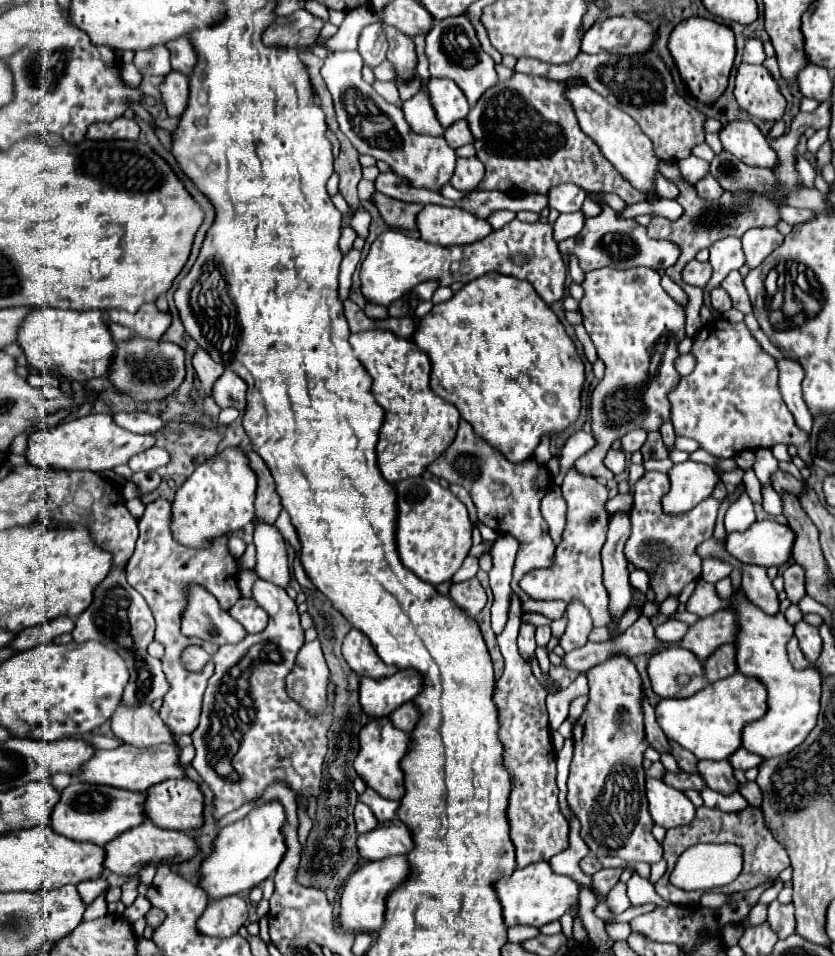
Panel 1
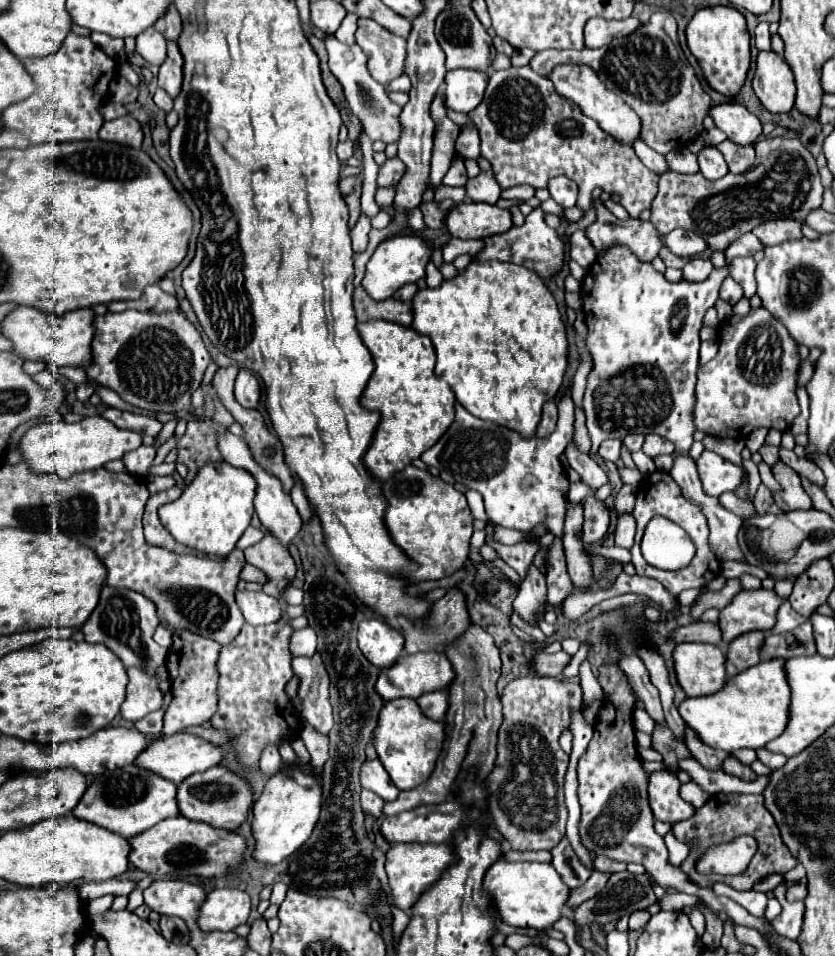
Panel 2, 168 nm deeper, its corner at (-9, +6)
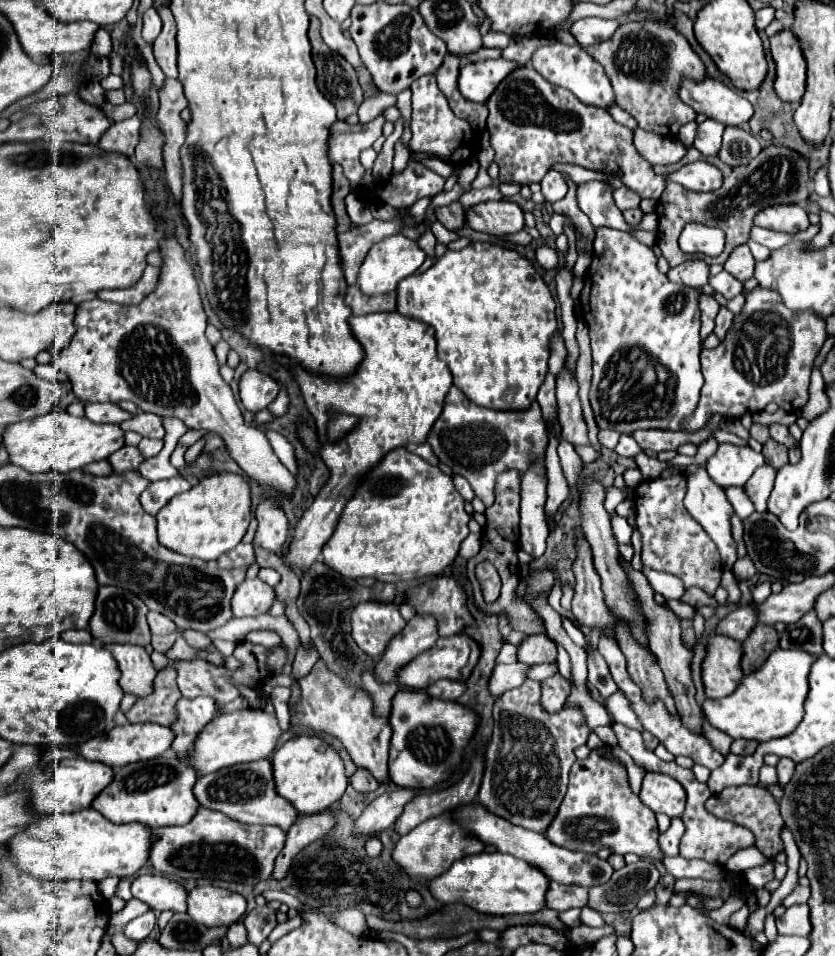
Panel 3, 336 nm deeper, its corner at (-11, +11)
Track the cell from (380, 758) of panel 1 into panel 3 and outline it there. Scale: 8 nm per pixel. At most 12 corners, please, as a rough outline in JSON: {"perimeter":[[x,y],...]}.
{"perimeter":[[425,692],[391,706],[391,782],[431,790],[481,718]]}

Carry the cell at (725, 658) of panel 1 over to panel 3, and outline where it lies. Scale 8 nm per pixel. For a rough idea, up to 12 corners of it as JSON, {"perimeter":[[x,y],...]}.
{"perimeter":[[759,624],[743,642],[743,672],[761,668],[779,646],[773,626]]}

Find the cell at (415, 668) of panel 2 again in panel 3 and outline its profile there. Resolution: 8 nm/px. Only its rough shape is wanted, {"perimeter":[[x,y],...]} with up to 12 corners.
{"perimeter":[[467,634],[439,638],[399,672],[427,688],[441,678],[467,680],[481,656]]}

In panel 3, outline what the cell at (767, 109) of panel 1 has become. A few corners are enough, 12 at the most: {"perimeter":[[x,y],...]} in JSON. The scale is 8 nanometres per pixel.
{"perimeter":[[797,34],[771,38],[775,92],[783,102],[805,94],[807,62]]}

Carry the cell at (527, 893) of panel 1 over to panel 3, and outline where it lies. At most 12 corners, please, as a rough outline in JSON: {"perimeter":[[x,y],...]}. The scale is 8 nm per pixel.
{"perimeter":[[477,852],[427,882],[441,904],[481,914],[545,908],[549,878]]}

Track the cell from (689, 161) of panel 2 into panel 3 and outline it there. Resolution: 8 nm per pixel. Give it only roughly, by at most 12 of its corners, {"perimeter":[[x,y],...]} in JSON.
{"perimeter":[[633,130],[633,144],[649,164],[675,164],[687,148],[671,136]]}

